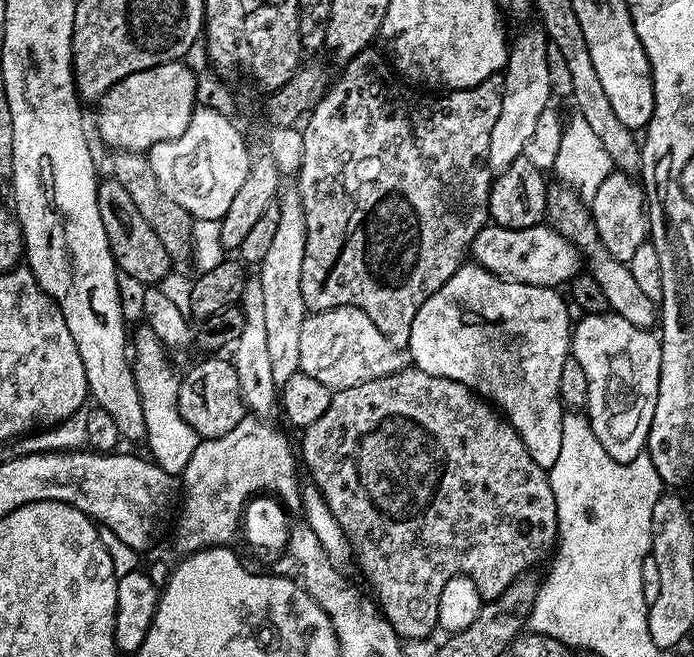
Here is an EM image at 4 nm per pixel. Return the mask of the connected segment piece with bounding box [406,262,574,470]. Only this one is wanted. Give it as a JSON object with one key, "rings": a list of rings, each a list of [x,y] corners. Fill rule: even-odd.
{"rings":[[[465,262],[461,264],[460,269],[456,271],[439,290],[430,298],[426,298],[426,302],[422,302],[422,310],[418,310],[418,314],[414,314],[414,326],[410,330],[410,342],[406,349],[411,363],[426,374],[450,378],[454,382],[465,384],[466,387],[472,389],[477,396],[495,405],[506,417],[508,423],[512,425],[512,429],[522,438],[522,442],[526,446],[530,458],[534,462],[538,462],[538,466],[542,466],[546,470],[554,466],[554,461],[558,459],[558,449],[562,446],[562,418],[564,417],[566,408],[561,404],[558,397],[558,378],[561,377],[563,362],[570,355],[572,329],[574,327],[574,321],[570,318],[570,314],[568,313],[570,307],[569,301],[567,299],[564,301],[563,298],[559,296],[560,294],[561,293],[555,288],[530,286],[522,282],[504,280],[500,276],[495,276],[493,272],[486,271],[485,268],[480,267],[480,265],[475,262]]]}

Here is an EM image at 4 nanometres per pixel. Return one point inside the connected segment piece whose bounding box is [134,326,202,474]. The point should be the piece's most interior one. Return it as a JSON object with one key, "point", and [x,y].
{"point":[171,439]}

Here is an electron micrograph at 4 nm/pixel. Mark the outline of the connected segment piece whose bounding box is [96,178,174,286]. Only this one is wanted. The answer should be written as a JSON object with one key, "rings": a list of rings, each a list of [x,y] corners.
{"rings":[[[111,178],[101,179],[96,186],[98,194],[98,214],[102,214],[102,226],[106,226],[106,238],[110,242],[112,257],[117,269],[133,278],[138,278],[145,286],[156,286],[173,271],[174,262],[170,254],[166,254],[165,247],[154,234],[150,222],[142,218],[138,206],[134,206],[128,191],[122,182]]]}

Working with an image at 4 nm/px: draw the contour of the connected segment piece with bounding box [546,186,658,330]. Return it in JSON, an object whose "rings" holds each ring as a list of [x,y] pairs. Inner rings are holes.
{"rings":[[[552,186],[548,189],[548,214],[547,223],[562,238],[566,238],[576,247],[577,252],[586,261],[587,271],[591,272],[592,277],[602,286],[603,292],[606,293],[606,302],[609,309],[615,315],[626,318],[626,322],[632,323],[633,326],[655,329],[658,324],[658,306],[655,301],[646,298],[642,294],[642,289],[638,286],[634,274],[630,274],[627,263],[610,254],[602,242],[602,238],[596,229],[596,223],[592,221],[592,213],[589,205],[581,200],[571,188],[567,186]]]}

